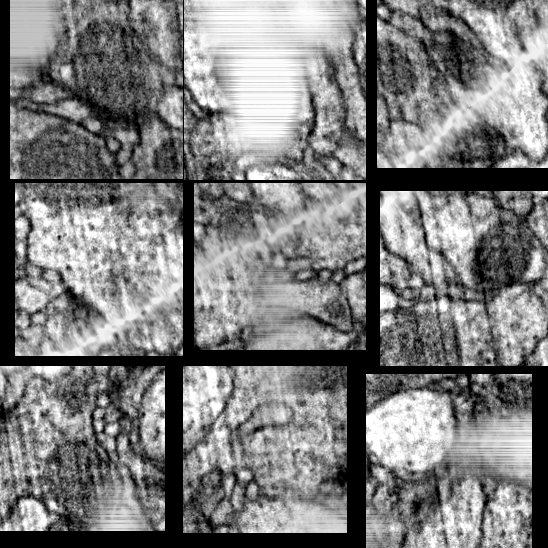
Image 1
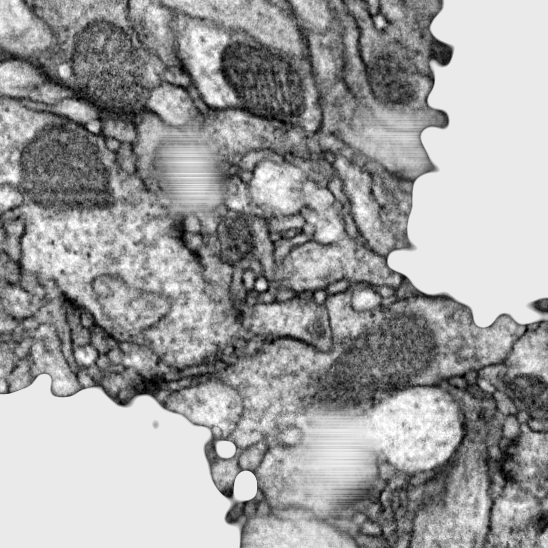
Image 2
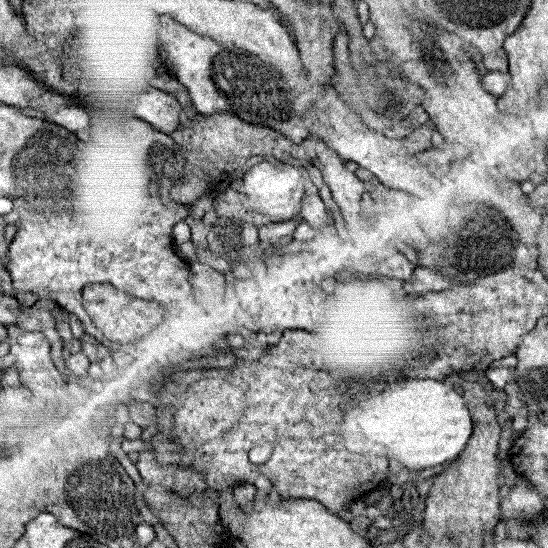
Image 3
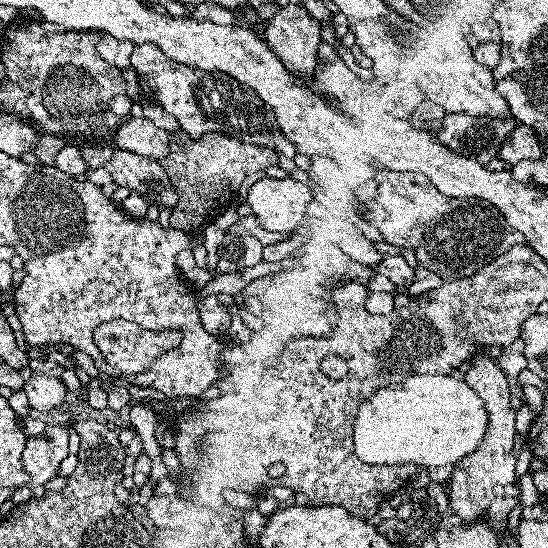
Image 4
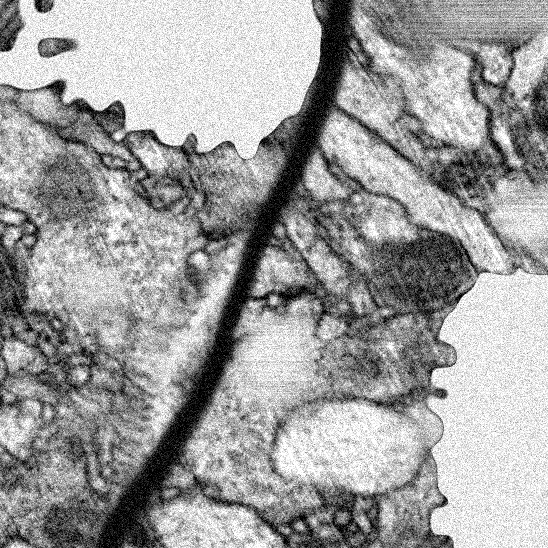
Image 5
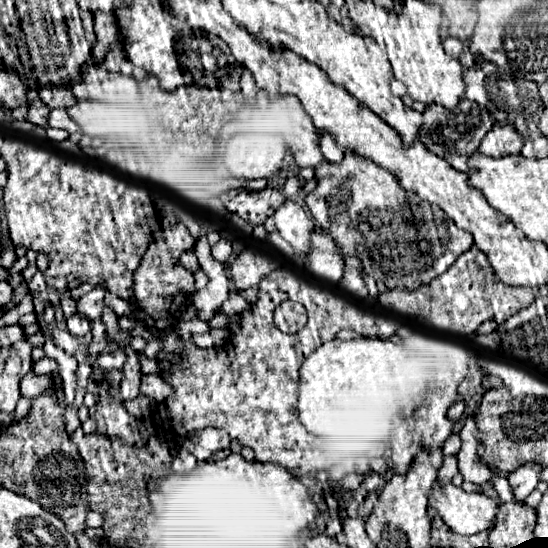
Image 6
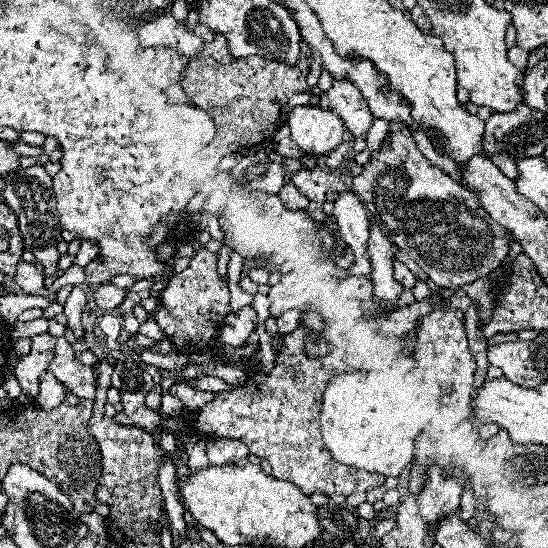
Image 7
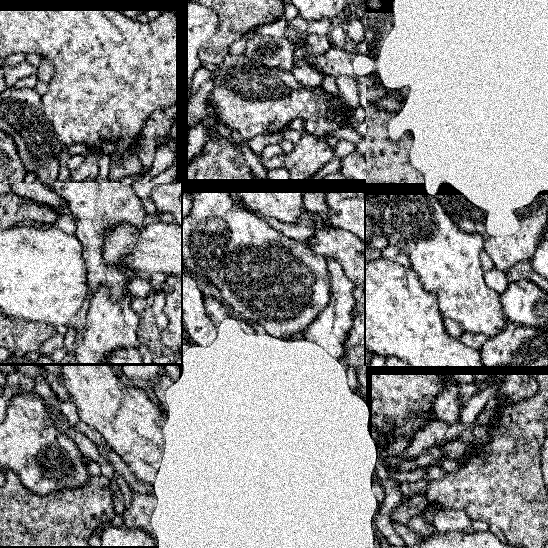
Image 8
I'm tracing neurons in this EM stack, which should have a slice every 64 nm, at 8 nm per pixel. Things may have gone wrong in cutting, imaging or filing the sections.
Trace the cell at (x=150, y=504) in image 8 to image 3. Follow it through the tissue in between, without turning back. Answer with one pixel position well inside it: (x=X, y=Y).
(x=346, y=187)

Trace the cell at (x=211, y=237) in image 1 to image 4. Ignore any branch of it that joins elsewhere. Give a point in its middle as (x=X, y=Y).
(x=217, y=319)

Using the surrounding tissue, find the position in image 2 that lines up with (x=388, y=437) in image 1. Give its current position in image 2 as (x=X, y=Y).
(x=396, y=434)

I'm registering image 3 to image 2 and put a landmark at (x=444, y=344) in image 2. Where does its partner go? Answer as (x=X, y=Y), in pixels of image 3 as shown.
(x=454, y=337)

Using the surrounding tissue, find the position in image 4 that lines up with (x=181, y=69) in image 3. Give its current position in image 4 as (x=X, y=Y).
(x=166, y=98)

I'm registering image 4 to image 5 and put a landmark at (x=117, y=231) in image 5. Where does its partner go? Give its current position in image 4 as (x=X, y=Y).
(x=102, y=247)

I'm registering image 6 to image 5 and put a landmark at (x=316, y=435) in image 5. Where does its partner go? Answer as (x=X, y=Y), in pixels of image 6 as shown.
(x=334, y=379)

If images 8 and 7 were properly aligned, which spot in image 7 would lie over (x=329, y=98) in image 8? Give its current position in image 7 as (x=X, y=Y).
(x=311, y=225)

